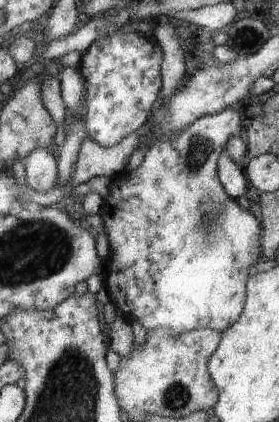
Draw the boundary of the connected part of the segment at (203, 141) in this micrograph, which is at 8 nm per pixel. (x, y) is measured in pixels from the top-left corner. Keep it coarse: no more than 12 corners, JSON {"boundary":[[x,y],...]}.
{"boundary":[[223,109],[152,140],[101,199],[102,297],[222,333],[259,224],[217,182]]}

